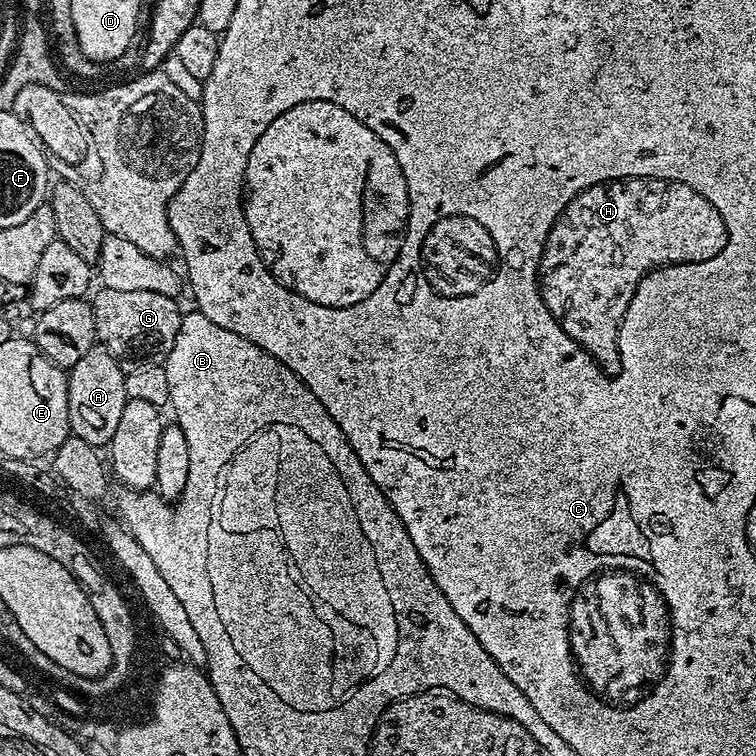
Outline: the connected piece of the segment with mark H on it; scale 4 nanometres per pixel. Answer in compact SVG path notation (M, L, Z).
M634 176L622 180L609 180L606 184L595 184L586 190L582 190L574 199L565 206L562 214L554 222L550 234L546 238L544 253L540 259L540 271L538 283L540 293L548 296L548 304L552 304L552 312L564 320L564 328L576 336L576 340L584 340L608 368L616 368L616 344L612 344L612 336L616 336L616 320L620 320L620 312L624 312L624 304L628 304L628 296L632 296L640 289L644 277L650 275L655 268L666 268L669 264L700 264L703 260L712 260L726 246L728 241L728 227L722 222L722 214L714 210L714 206L698 190L686 186L677 180L657 180L647 176Z

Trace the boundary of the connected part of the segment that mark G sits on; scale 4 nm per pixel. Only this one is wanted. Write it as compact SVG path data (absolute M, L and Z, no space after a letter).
M106 287L99 289L100 293L96 297L91 297L90 303L92 305L92 313L94 314L94 322L96 323L96 338L103 347L107 348L113 356L117 358L125 358L124 356L133 356L133 361L136 362L160 362L163 361L174 346L174 338L178 338L178 330L180 329L180 318L182 315L182 308L176 305L177 301L173 297L166 294L154 294L154 290L110 290Z

